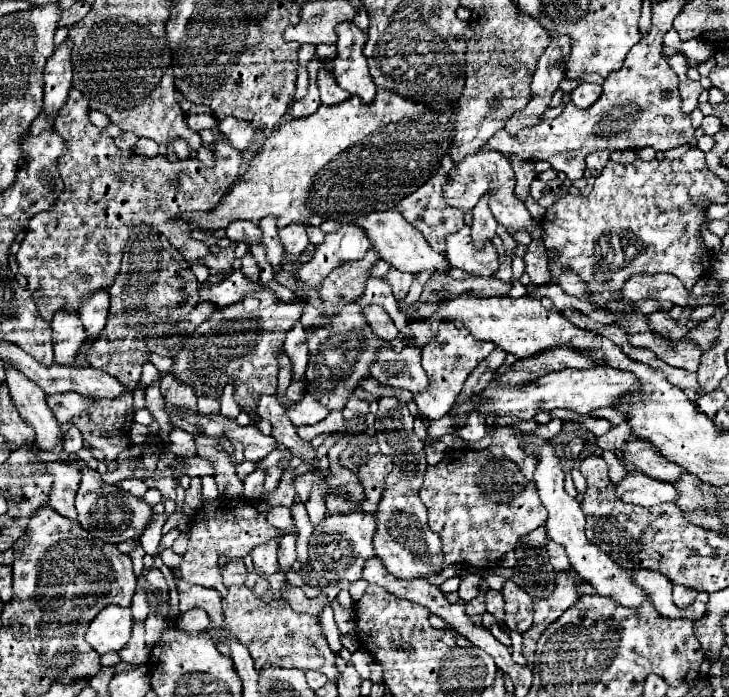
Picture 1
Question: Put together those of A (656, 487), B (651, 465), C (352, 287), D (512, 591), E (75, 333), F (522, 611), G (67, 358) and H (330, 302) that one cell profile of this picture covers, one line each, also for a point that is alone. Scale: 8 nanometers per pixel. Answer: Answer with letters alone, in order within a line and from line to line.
A
B
C H
D F
E G

